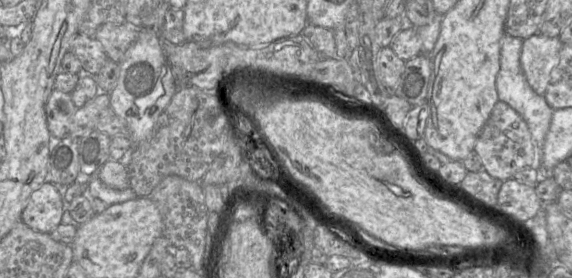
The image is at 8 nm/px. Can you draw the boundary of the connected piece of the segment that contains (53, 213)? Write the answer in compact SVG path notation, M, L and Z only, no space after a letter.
M44 182L30 195L21 221L33 231L50 234L61 224L63 212L63 189Z

